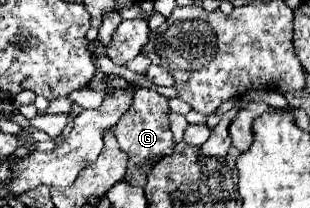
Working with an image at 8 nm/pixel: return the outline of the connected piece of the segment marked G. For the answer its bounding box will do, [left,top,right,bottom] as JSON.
[112,89,174,187]

